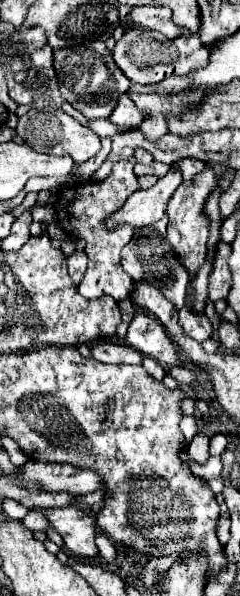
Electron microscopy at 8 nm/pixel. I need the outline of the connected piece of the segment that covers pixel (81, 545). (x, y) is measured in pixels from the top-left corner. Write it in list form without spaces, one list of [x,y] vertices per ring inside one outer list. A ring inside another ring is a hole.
[[[79,506],[67,508],[33,508],[43,512],[53,530],[61,534],[65,546],[77,556],[97,556],[95,518]]]

